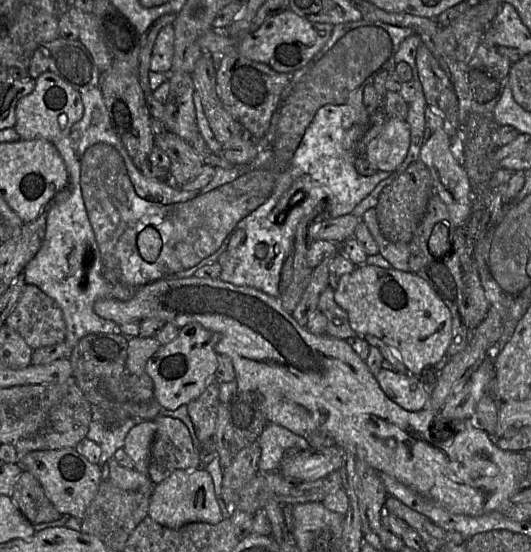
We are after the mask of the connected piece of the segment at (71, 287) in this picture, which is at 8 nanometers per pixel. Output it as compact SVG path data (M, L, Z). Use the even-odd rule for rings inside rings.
M361 18L358 21L334 25L330 38L319 52L305 66L292 72L292 78L282 91L278 106L272 115L269 129L261 139L257 140L258 152L256 157L247 163L234 165L229 169L215 167L216 172L213 179L205 187L196 190L182 190L180 187L171 183L171 181L144 176L141 170L135 166L127 150L112 128L109 114L99 86L79 91L84 106L82 118L71 126L69 132L65 136L51 141L55 145L66 165L68 184L53 196L46 218L43 242L35 256L23 269L25 283L38 286L44 293L53 298L61 308L66 324L65 342L70 347L74 348L78 341L87 334L113 333L117 331L119 326L114 321L104 319L94 312L93 306L97 300L107 298L128 301L135 295L137 288L140 286L191 267L198 268L201 265L207 265L216 261L221 266L221 272L219 275L220 280L237 286L250 286L272 297L280 297L279 282L281 269L285 259L290 254L293 247L296 228L301 218L311 213L319 203L324 203L322 213L325 217L336 218L349 214L361 200L369 195L379 182L392 174L391 171L378 170L373 175L363 176L355 169L355 159L357 154L359 154L357 153L357 141L359 140L369 119L369 114L363 104L363 91L364 87L367 84L372 83L373 79L379 72L387 70L392 66L395 53L397 52L401 42L414 33L415 32L408 27L395 26L381 21L371 21L364 18ZM147 226L155 228L159 232L162 241L161 251L154 262L146 262L140 256L137 248L138 234ZM238 229L243 229L245 231L245 240L236 248L227 249L231 235ZM259 243L265 243L267 245L267 254L262 259L255 256L255 247Z

